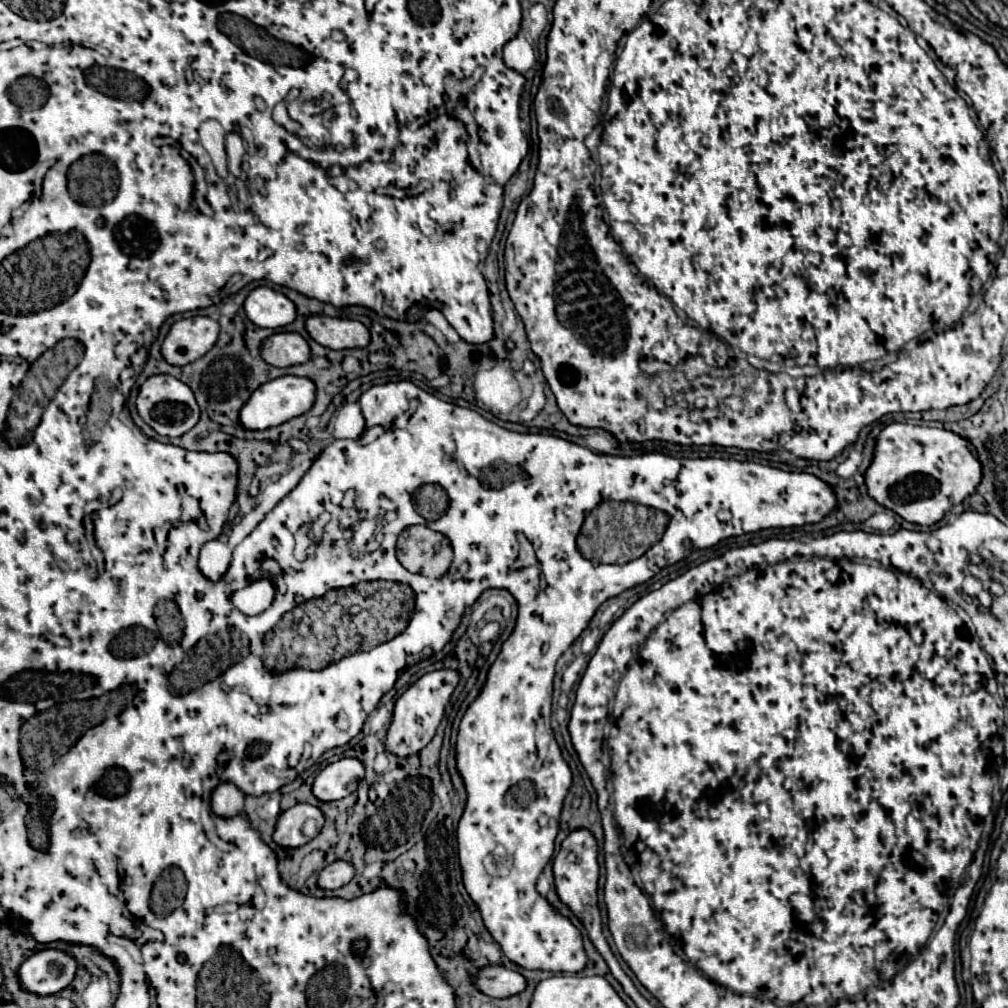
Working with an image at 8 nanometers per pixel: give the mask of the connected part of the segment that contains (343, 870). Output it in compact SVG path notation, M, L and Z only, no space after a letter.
M336 861L320 871L318 877L318 887L320 889L340 889L342 885L350 883L354 877L354 867L346 861Z

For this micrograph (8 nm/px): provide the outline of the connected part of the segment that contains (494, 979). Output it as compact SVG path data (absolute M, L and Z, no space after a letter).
M486 965L476 973L476 989L488 997L512 997L524 991L526 981L520 973L502 965Z

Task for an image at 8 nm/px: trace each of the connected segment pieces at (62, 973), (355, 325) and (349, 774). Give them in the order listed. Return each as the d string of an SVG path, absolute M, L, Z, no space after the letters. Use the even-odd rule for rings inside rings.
M44 949L34 953L18 969L18 979L24 991L40 997L56 995L70 985L76 973L76 961L56 949Z
M310 315L306 319L306 331L310 337L328 349L348 349L348 347L366 347L370 343L370 333L360 321Z
M340 759L320 771L312 785L312 793L316 799L326 803L338 801L342 797L348 797L362 777L364 767L358 759Z

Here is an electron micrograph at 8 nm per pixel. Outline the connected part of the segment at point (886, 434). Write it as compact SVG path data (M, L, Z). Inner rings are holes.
M892 423L876 437L874 457L864 477L866 491L876 503L894 511L904 521L934 525L950 507L974 493L980 483L982 469L976 453L970 449L972 445L952 431Z

